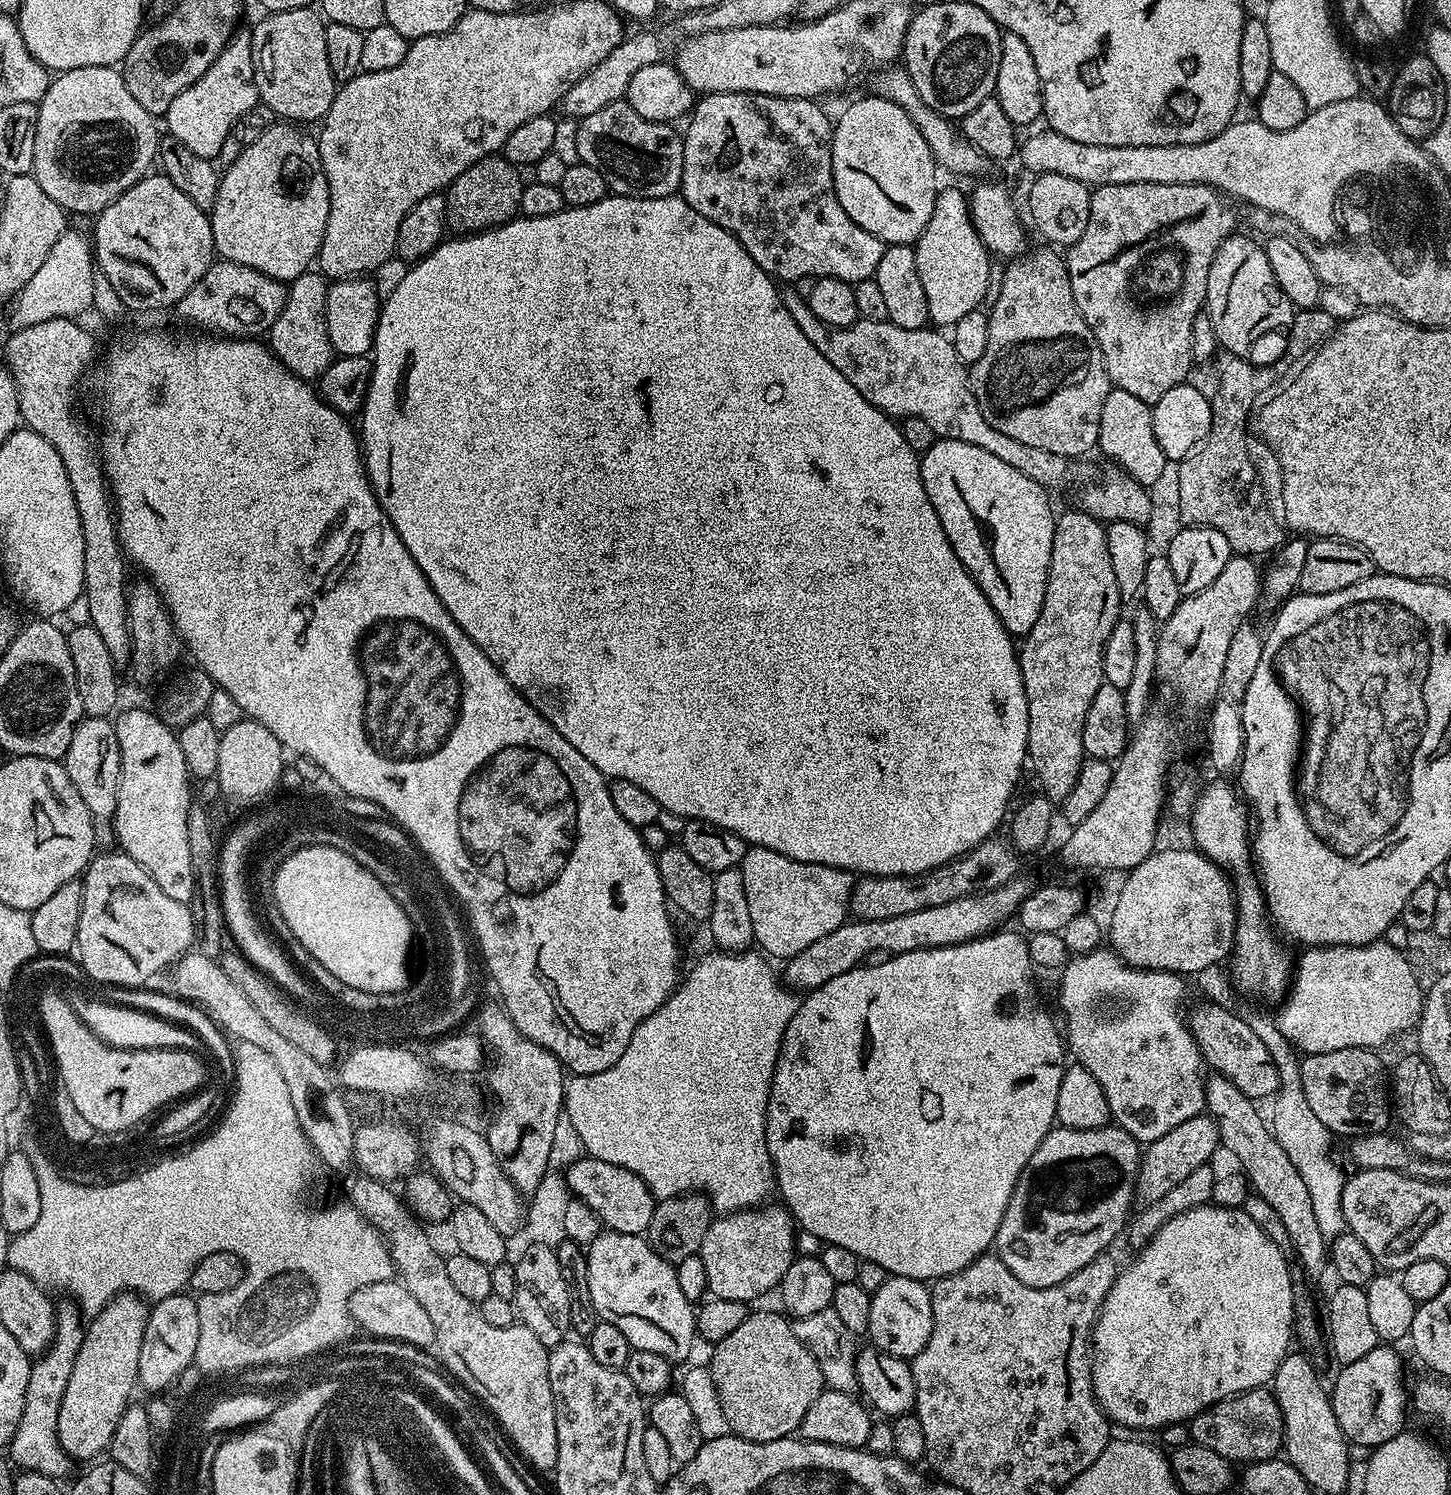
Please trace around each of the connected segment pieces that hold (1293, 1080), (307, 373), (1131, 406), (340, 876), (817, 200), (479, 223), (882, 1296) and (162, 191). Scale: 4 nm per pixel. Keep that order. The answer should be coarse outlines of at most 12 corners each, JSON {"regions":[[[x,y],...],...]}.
{"regions":[[[1299,1075],[1281,1079],[1272,1136],[1306,1182],[1318,1230],[1346,1228],[1346,1176],[1333,1133],[1310,1110]],[[316,270],[287,285],[266,336],[309,382],[334,359],[329,281]],[[1113,387],[1102,402],[1099,451],[1145,486],[1170,461],[1152,409]],[[295,849],[273,896],[343,984],[409,987],[412,924],[350,854]],[[701,95],[678,192],[777,281],[875,277],[815,99]],[[493,154],[446,189],[446,220],[484,232],[520,212],[517,165]],[[889,1275],[872,1293],[867,1335],[911,1361],[930,1342],[925,1281]],[[163,174],[95,217],[125,309],[171,309],[214,263],[209,213]]]}

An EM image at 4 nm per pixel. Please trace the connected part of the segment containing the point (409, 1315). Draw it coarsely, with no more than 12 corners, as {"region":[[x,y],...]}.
{"region":[[395,1279],[348,1299],[355,1327],[381,1341],[435,1345],[430,1314]]}

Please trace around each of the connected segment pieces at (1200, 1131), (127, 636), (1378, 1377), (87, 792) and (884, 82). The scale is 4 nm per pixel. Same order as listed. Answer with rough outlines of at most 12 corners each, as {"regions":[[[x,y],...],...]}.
{"regions":[[[1190,1118],[1143,1149],[1135,1199],[1158,1202],[1209,1163],[1216,1121]],[[72,318],[4,344],[20,419],[62,458],[82,600],[127,665],[126,557],[97,441],[76,417],[96,340]],[[1392,1348],[1330,1384],[1345,1440],[1365,1450],[1405,1431],[1410,1388]],[[81,719],[62,763],[111,845],[120,785],[115,723]],[[907,68],[881,71],[875,95],[902,106],[943,171],[990,167],[953,121],[922,102]]]}

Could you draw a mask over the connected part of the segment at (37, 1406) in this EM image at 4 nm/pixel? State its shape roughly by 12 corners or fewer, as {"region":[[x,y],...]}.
{"region":[[71,1299],[32,1364],[22,1422],[10,1445],[17,1469],[61,1478],[58,1410],[86,1324]]}

